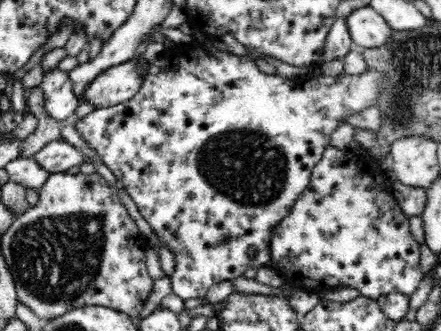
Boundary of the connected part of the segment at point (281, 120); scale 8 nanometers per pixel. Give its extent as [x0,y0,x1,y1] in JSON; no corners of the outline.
[74,44,386,301]

